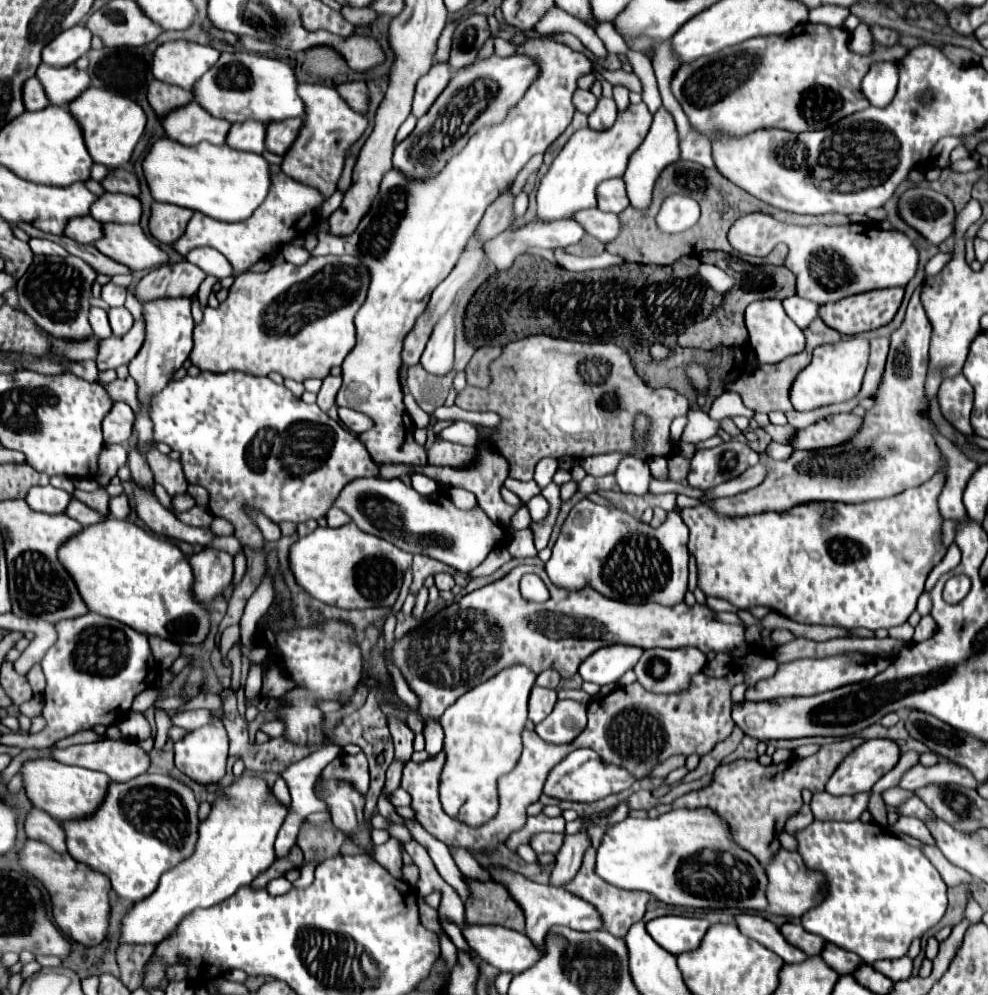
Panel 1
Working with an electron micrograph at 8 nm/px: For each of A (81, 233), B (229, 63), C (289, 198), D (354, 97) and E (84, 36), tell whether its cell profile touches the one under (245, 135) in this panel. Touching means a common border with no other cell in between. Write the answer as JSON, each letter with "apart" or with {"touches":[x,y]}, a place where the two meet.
{"A":"apart","B":{"touches":[247,121]},"C":"apart","D":"apart","E":"apart"}

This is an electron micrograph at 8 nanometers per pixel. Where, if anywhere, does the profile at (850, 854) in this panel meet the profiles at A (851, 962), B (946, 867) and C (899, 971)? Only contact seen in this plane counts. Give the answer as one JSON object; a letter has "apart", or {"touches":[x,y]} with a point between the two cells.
{"A":{"touches":[846,950]},"B":{"touches":[933,866]},"C":{"touches":[888,959]}}

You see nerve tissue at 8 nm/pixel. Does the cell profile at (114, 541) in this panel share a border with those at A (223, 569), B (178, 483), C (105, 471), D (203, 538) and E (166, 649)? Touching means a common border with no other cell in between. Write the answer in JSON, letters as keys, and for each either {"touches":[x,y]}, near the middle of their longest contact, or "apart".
{"A":{"touches":[192,584]},"B":"apart","C":"apart","D":{"touches":[159,535]},"E":{"touches":[165,638]}}

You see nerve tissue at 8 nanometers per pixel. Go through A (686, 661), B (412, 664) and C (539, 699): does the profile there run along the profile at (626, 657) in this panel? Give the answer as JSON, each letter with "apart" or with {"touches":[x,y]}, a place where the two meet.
{"A":{"touches":[638,660]},"B":{"touches":[609,644]},"C":"apart"}

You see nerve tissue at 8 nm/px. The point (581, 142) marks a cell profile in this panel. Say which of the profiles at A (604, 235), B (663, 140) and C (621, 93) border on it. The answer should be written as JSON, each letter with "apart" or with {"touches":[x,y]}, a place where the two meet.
{"A":{"touches":[581,209]},"B":{"touches":[639,145]},"C":{"touches":[624,108]}}

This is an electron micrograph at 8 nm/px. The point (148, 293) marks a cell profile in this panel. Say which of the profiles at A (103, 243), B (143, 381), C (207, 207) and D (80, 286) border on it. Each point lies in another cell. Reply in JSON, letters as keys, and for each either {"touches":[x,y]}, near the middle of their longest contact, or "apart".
{"A":{"touches":[154,268]},"B":{"touches":[168,297]},"C":"apart","D":"apart"}

